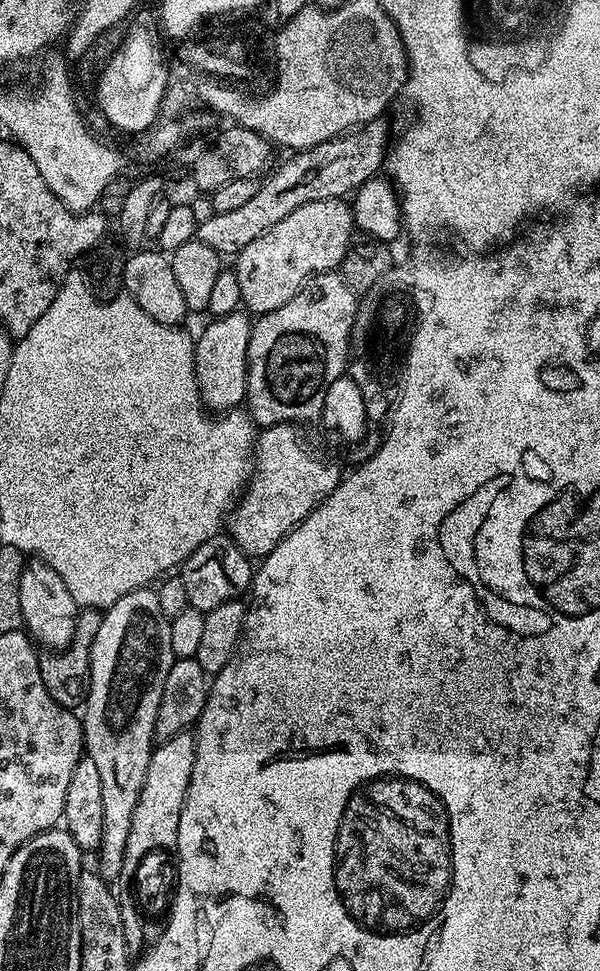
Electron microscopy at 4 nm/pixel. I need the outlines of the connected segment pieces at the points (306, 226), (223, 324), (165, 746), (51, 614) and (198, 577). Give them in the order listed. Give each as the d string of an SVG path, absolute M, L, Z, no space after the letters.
M326 198L298 206L294 214L286 214L282 222L270 226L270 230L254 238L246 250L236 253L234 271L238 290L242 290L241 305L255 314L286 306L286 302L290 302L290 298L294 298L313 276L339 269L342 258L354 243L352 232L354 217L347 199Z
M237 310L217 316L195 337L194 374L196 385L205 408L212 414L236 410L245 403L248 395L248 347L253 321Z
M191 731L174 734L174 738L159 741L152 749L146 782L142 782L142 794L138 794L138 806L134 806L134 814L130 818L130 834L126 837L122 870L114 881L118 910L122 914L122 930L126 934L129 949L136 950L144 936L144 924L140 921L142 912L138 900L132 897L136 871L159 848L175 849L178 842L178 818L182 814L186 790L190 786L190 774L194 774L195 757L196 738Z
M32 558L21 567L18 602L23 627L27 635L41 649L59 650L76 637L78 606L74 598L70 598L70 590L66 590L66 582L62 582L62 577L56 571L50 570L46 562Z
M217 534L206 542L202 542L202 546L198 546L198 550L194 550L194 554L186 557L178 569L178 574L182 578L182 586L186 586L188 607L205 613L214 610L214 606L222 606L222 602L241 599L252 587L254 564L249 556L232 541L231 536Z

